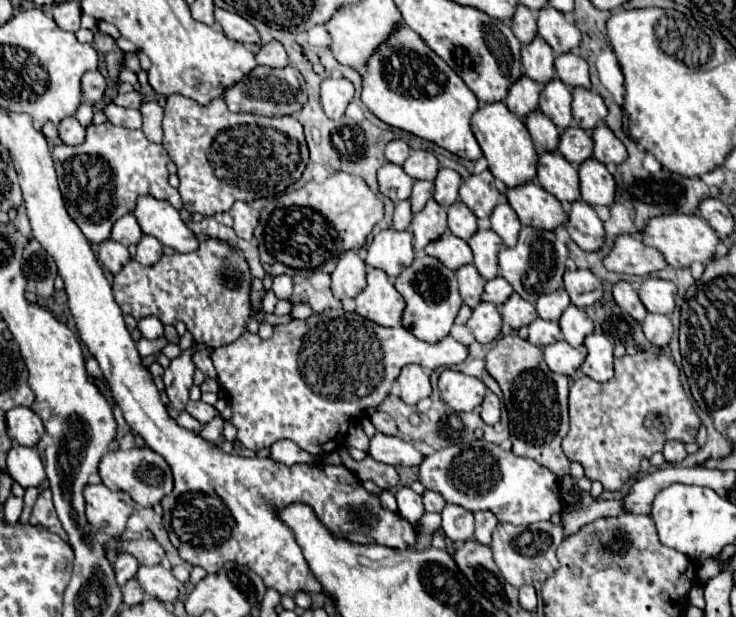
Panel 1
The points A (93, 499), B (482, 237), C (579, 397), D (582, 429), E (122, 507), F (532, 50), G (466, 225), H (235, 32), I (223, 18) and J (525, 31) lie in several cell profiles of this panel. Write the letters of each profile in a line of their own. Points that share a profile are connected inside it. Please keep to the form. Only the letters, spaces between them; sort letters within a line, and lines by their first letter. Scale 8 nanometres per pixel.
A E
B
C D
F
G
H I
J

